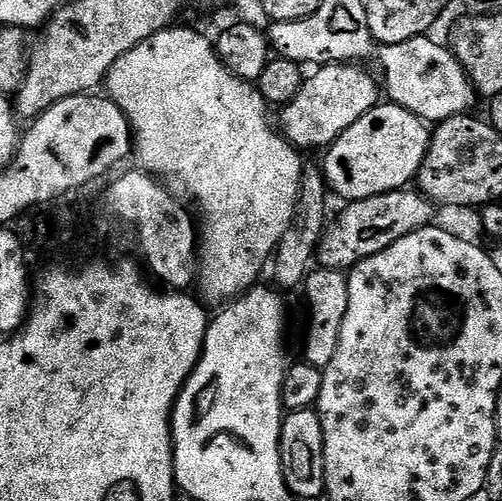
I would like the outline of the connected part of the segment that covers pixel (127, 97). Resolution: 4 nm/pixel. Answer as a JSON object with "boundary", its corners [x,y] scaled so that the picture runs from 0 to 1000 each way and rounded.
{"boundary":[[[341,52],[329,56],[325,64],[313,64],[303,76],[279,84],[247,116],[231,116],[223,140],[207,162],[207,184],[217,198],[227,202],[239,220],[251,226],[259,238],[259,259],[263,265],[263,303],[275,309],[273,333],[281,341],[325,361],[341,363],[349,359],[363,375],[373,375],[386,389],[386,399],[394,405],[394,415],[402,421],[398,431],[398,533],[390,543],[390,575],[402,581],[400,597],[412,609],[434,607],[448,611],[462,599],[496,583],[500,575],[516,565],[522,541],[532,541],[542,513],[554,501],[558,475],[566,475],[566,459],[574,459],[574,443],[582,443],[586,413],[594,401],[594,381],[602,361],[602,339],[606,319],[600,319],[596,297],[588,295],[560,261],[538,242],[540,210],[514,186],[512,174],[496,160],[470,156],[456,140],[442,130],[442,120],[434,114],[434,98],[410,72],[400,72],[394,64],[384,64],[378,56],[355,56]]]}

